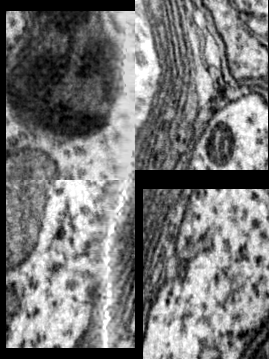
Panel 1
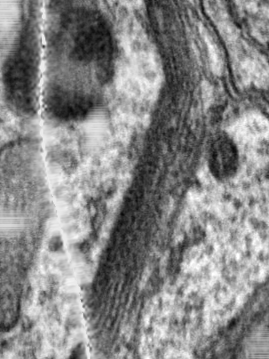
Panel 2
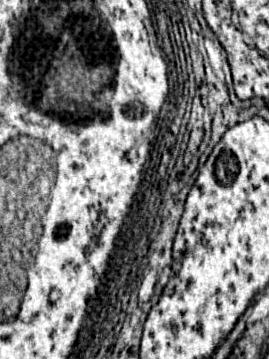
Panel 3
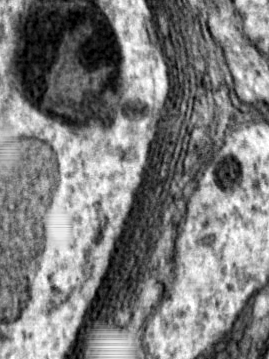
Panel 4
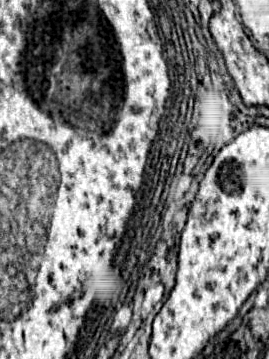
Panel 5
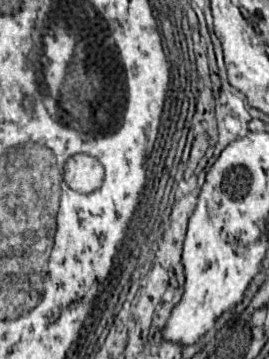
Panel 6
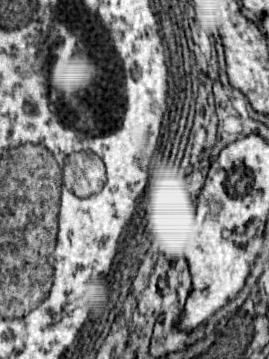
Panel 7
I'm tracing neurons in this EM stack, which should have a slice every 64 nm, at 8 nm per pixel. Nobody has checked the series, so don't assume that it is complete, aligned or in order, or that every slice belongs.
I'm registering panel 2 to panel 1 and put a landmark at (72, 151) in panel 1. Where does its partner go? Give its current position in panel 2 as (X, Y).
(66, 131)

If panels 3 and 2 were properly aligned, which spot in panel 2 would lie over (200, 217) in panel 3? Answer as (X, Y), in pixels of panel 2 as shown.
(199, 212)

